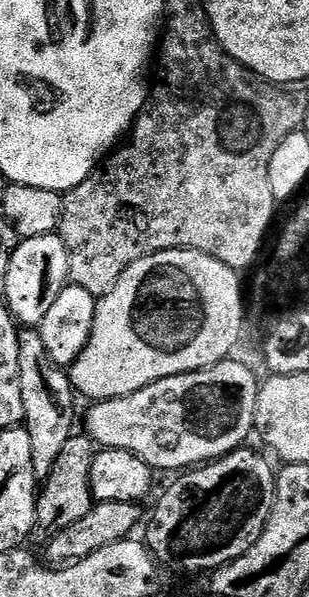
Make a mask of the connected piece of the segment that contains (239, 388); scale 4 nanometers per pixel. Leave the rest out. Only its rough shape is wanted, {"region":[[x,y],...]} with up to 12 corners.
{"region":[[236,358],[96,401],[84,431],[177,474],[248,441]]}

